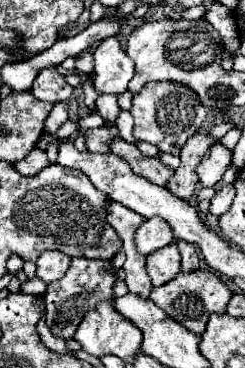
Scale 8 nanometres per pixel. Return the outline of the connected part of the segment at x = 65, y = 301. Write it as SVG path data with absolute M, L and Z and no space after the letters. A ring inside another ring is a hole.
M72 258L70 268L66 276L58 282L52 282L44 294L46 302L46 324L50 332L58 338L72 338L78 324L82 322L84 314L92 310L102 300L112 300L114 298L114 286L116 274L112 262L102 262L102 260L86 260L86 258Z

